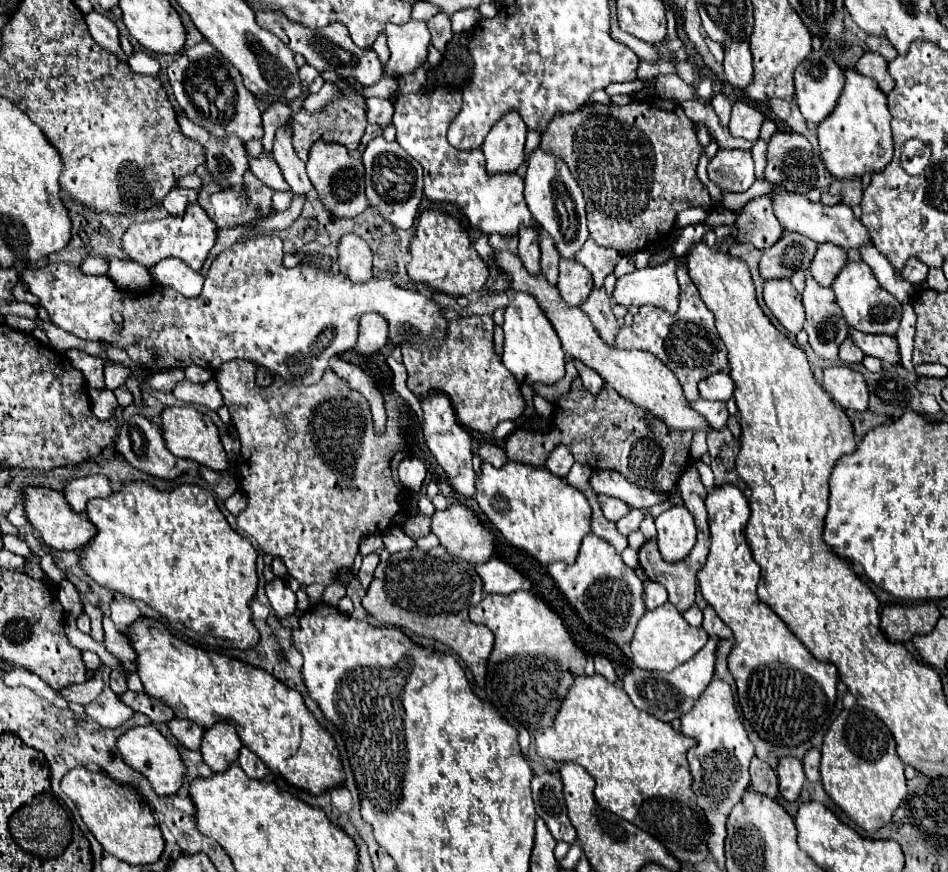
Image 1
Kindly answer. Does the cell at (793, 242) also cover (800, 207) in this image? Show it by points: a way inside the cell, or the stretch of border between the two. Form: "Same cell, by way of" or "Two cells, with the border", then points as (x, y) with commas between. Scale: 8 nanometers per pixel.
Two cells, with the border (785, 231), (799, 232), (801, 235), (807, 236), (809, 239), (815, 240), (819, 245)

